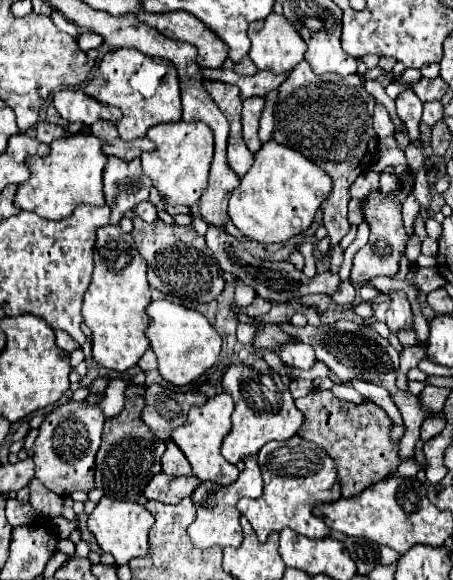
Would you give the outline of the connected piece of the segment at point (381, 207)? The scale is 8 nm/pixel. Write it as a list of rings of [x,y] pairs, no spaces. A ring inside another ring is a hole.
[[[409,172],[407,178],[399,184],[401,188],[397,192],[383,194],[379,190],[375,190],[365,198],[365,202],[361,206],[361,212],[363,212],[365,222],[369,224],[371,238],[353,258],[351,282],[367,284],[375,276],[391,276],[393,278],[397,274],[399,258],[401,258],[401,252],[405,250],[405,244],[407,244],[407,234],[405,234],[405,228],[403,228],[403,220],[401,220],[401,206],[403,206],[403,200],[409,196],[413,184],[415,184],[415,176]]]

